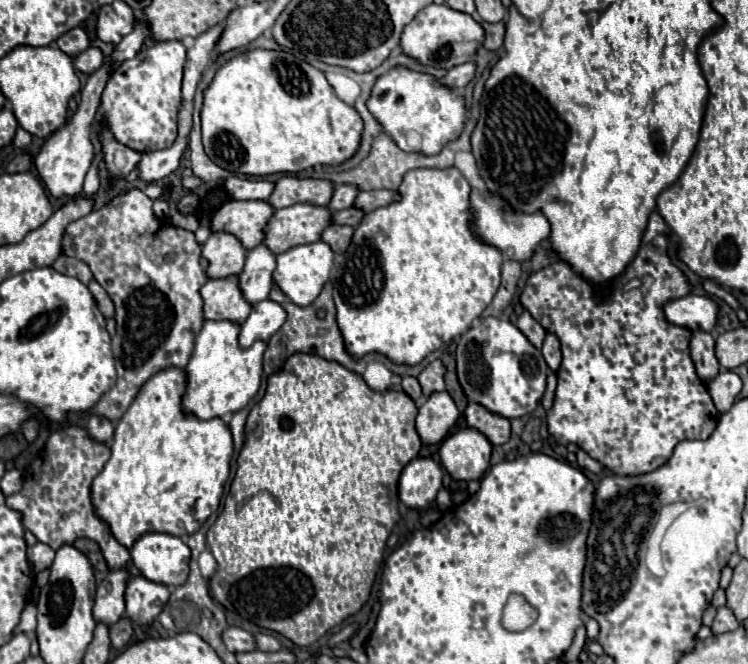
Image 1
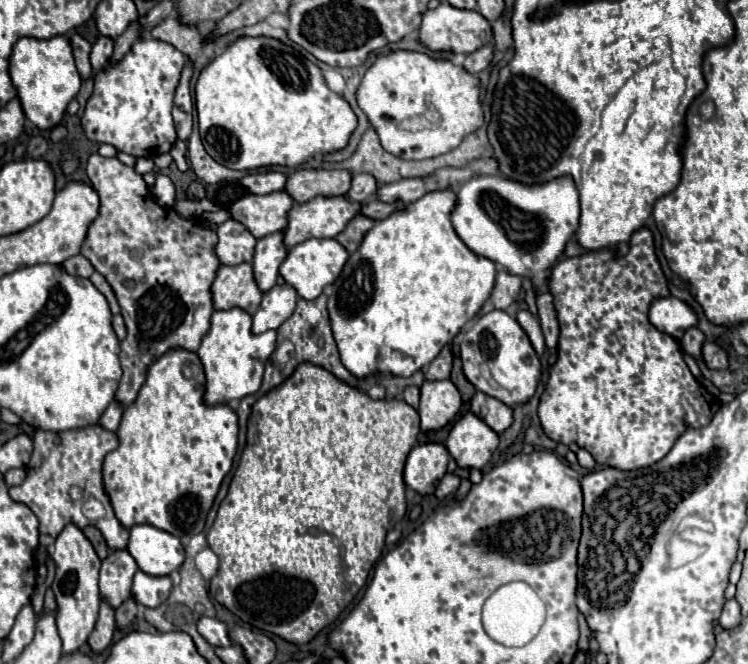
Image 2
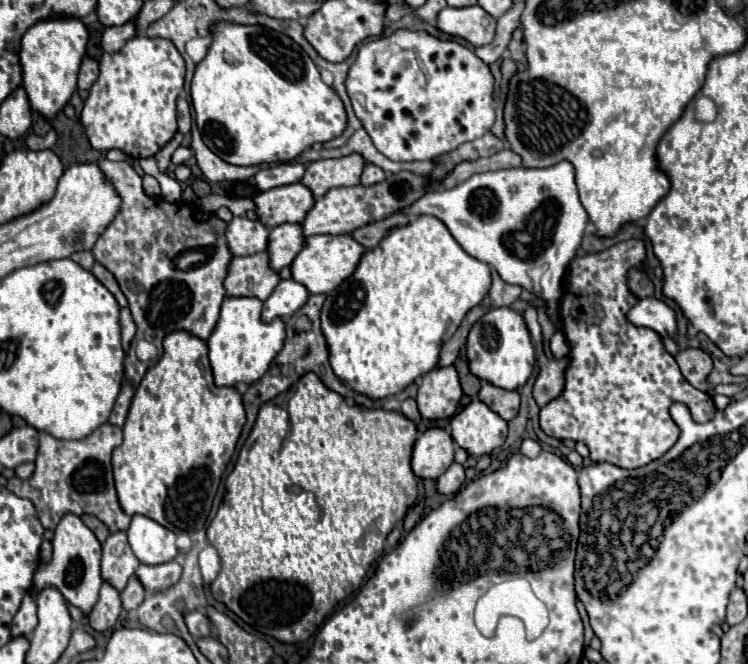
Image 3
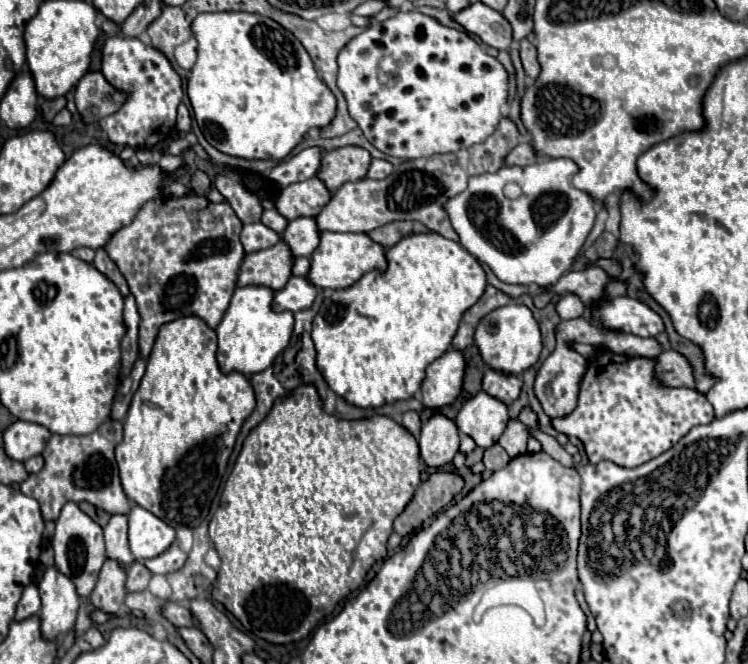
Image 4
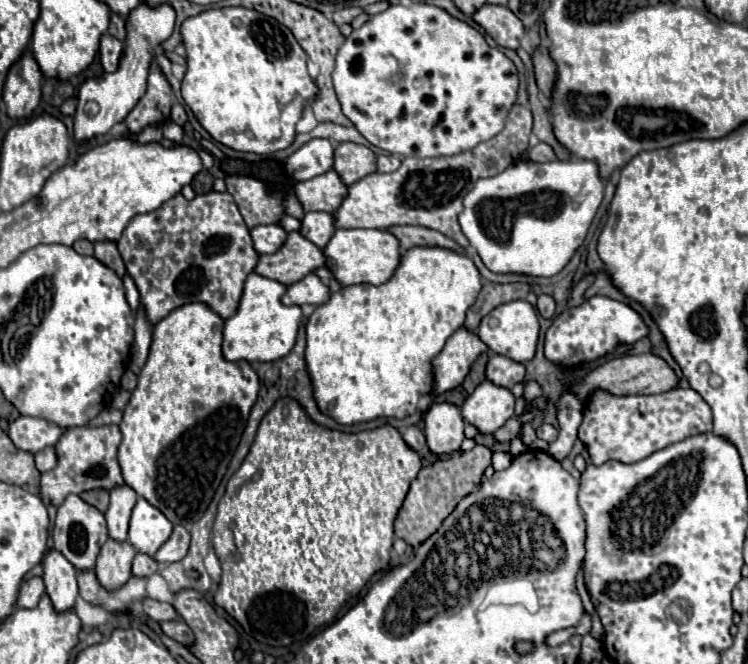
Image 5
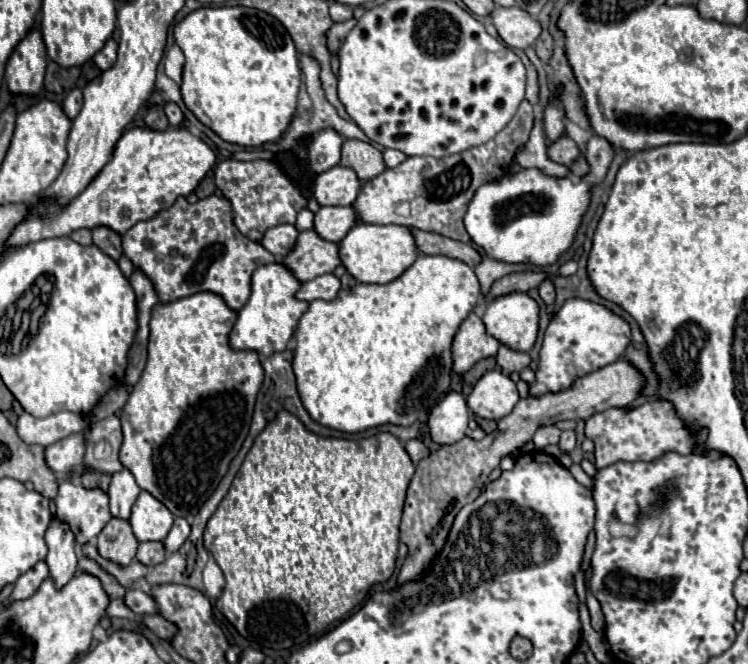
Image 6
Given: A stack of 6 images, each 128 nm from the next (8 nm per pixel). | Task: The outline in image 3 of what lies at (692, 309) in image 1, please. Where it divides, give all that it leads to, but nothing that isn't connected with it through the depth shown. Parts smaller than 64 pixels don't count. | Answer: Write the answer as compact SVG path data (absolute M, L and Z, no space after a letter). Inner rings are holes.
M642 298L628 312L628 320L636 326L646 326L658 332L662 338L674 338L678 334L676 312L658 298Z

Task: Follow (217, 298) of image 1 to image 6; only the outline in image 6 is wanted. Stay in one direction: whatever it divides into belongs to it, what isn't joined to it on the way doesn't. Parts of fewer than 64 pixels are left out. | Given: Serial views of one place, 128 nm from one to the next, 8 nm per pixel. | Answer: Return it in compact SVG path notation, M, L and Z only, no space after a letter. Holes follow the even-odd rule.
M300 232L292 252L280 260L300 282L314 280L320 274L334 272L340 264L338 258L338 244L326 242L316 236L316 232Z

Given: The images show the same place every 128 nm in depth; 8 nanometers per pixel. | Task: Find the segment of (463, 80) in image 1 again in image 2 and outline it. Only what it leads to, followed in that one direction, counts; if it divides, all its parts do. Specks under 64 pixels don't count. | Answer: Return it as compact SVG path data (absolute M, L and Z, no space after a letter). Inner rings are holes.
M488 44L488 46L482 46L480 50L476 50L476 52L468 54L462 66L464 66L464 68L468 68L468 72L472 72L472 74L478 74L480 70L484 70L484 68L490 64L490 60L492 60L492 52L494 52L492 44Z

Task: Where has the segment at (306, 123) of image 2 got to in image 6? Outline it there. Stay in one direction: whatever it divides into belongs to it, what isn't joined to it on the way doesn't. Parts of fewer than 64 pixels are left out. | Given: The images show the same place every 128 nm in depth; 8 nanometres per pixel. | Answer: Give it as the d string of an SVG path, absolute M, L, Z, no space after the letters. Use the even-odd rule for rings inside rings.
M244 6L198 8L174 28L176 44L186 56L182 74L182 100L188 110L222 140L244 148L276 144L288 130L296 112L296 98L302 84L300 54L286 28L266 12Z

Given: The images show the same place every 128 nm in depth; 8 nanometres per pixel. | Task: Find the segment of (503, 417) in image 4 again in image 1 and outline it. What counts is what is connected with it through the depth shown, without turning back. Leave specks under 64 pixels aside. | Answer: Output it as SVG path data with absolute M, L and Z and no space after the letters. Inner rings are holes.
M464 428L448 436L440 450L442 468L454 478L462 482L480 480L490 466L492 444L478 430Z

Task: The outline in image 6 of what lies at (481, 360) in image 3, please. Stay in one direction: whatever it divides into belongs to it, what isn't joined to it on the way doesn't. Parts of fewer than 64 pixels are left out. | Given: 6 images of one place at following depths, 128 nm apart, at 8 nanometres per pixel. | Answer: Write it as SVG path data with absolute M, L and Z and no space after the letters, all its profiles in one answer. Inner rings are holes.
M514 292L492 300L482 320L486 332L500 344L516 352L530 352L538 336L538 312L536 300Z

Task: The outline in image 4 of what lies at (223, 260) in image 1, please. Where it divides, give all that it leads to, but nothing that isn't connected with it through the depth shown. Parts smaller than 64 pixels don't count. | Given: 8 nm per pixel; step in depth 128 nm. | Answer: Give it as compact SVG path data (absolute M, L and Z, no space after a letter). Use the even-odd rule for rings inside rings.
M262 222L244 224L242 232L240 232L240 242L242 242L246 254L266 250L266 248L274 246L278 240L280 240L280 234L276 234L274 230L270 230Z

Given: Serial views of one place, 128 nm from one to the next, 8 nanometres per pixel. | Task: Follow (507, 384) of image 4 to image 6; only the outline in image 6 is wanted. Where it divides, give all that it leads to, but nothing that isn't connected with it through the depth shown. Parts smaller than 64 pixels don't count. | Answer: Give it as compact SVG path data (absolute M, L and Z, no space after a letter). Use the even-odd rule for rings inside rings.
M500 346L498 350L498 356L496 356L496 366L500 372L504 374L512 374L512 372L522 372L524 368L528 368L530 364L530 356L524 354L524 352L516 352L516 350L510 350L506 346Z

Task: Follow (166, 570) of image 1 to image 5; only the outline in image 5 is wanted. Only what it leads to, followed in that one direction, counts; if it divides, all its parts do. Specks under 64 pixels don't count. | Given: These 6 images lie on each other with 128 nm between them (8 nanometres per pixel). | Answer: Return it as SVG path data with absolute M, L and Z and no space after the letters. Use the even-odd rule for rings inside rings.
M138 498L130 518L128 542L138 552L154 556L170 534L172 534L172 524L166 520L166 516L158 508L150 506L144 498Z

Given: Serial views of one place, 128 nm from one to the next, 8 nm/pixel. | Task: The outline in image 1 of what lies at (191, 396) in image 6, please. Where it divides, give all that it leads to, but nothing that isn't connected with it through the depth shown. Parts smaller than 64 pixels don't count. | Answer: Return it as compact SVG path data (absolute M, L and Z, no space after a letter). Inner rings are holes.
M168 368L152 376L142 386L136 400L114 430L110 460L92 482L90 500L96 516L110 526L114 538L126 548L132 548L136 536L144 536L144 532L194 534L204 524L204 520L220 506L224 484L230 476L232 434L220 418L198 420L194 416L182 414L180 402L184 394L184 384L184 370Z

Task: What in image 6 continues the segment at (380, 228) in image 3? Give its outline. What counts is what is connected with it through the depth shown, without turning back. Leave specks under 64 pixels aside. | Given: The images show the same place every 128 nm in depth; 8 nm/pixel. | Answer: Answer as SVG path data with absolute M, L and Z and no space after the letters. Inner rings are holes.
M410 228L410 232L412 232L414 240L416 240L418 252L422 252L422 254L450 256L450 258L466 262L472 268L480 262L480 254L468 244L462 244L458 240L452 240L452 238L434 234L434 232L424 232L424 230L418 230L418 228Z

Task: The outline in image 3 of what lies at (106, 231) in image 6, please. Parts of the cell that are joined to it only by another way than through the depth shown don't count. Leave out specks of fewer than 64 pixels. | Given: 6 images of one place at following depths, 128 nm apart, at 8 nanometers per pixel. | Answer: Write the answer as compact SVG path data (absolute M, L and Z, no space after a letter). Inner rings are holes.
M94 264L94 268L92 268L92 274L112 292L112 296L116 298L116 302L120 304L120 308L126 308L128 306L128 302L126 302L126 296L120 292L120 288L118 288L118 282L114 280L114 276L104 268L104 266L100 266L100 264Z

